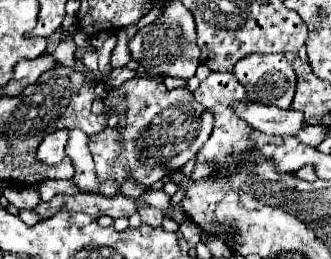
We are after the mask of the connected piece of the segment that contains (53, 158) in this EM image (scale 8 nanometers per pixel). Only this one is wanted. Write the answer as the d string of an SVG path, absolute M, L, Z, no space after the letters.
M57 131L53 135L47 135L37 151L37 159L45 165L57 165L65 157L67 135L69 131Z

